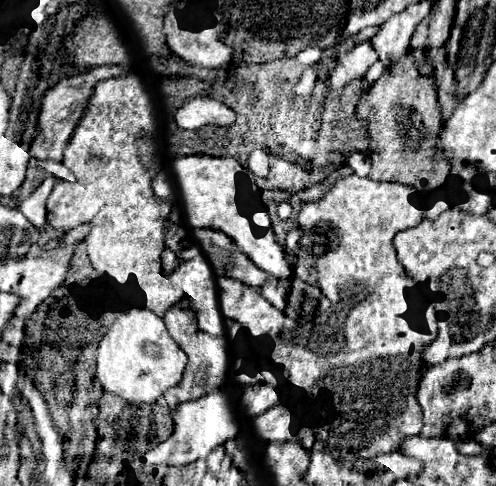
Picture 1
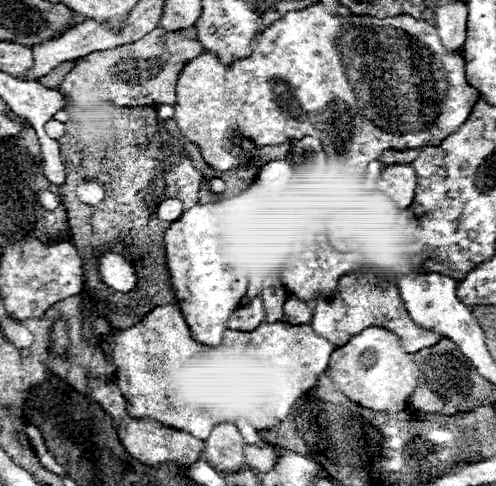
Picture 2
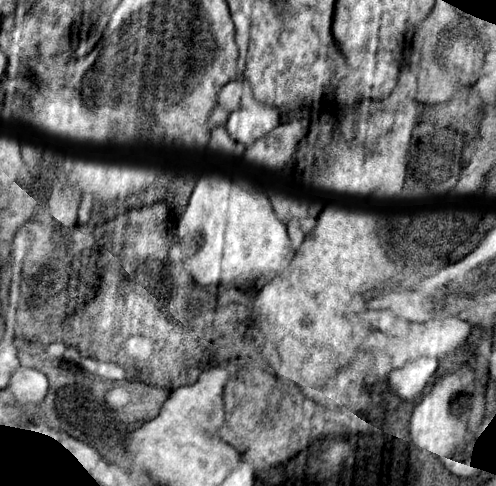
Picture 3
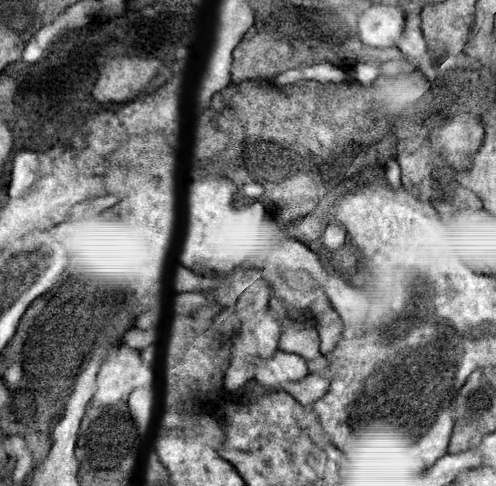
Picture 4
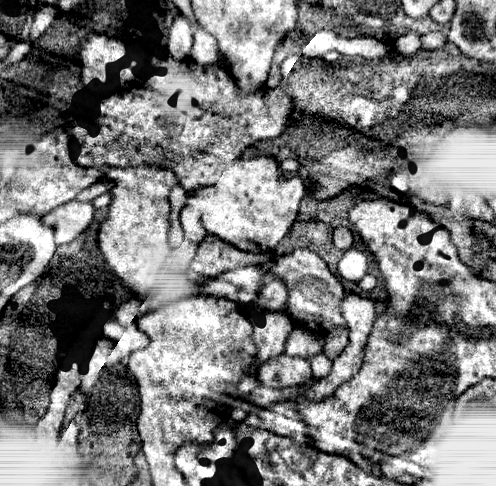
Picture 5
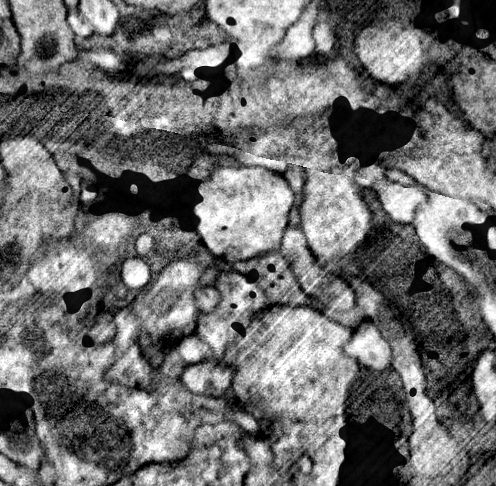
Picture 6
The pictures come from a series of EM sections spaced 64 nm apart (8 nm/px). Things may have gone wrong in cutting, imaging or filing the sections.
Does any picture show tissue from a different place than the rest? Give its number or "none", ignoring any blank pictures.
none

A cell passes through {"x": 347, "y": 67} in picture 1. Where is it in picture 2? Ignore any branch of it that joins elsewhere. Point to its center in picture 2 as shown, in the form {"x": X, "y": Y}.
{"x": 55, "y": 128}

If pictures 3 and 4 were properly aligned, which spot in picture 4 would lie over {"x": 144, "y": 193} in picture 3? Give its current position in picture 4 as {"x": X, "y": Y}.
{"x": 339, "y": 191}

